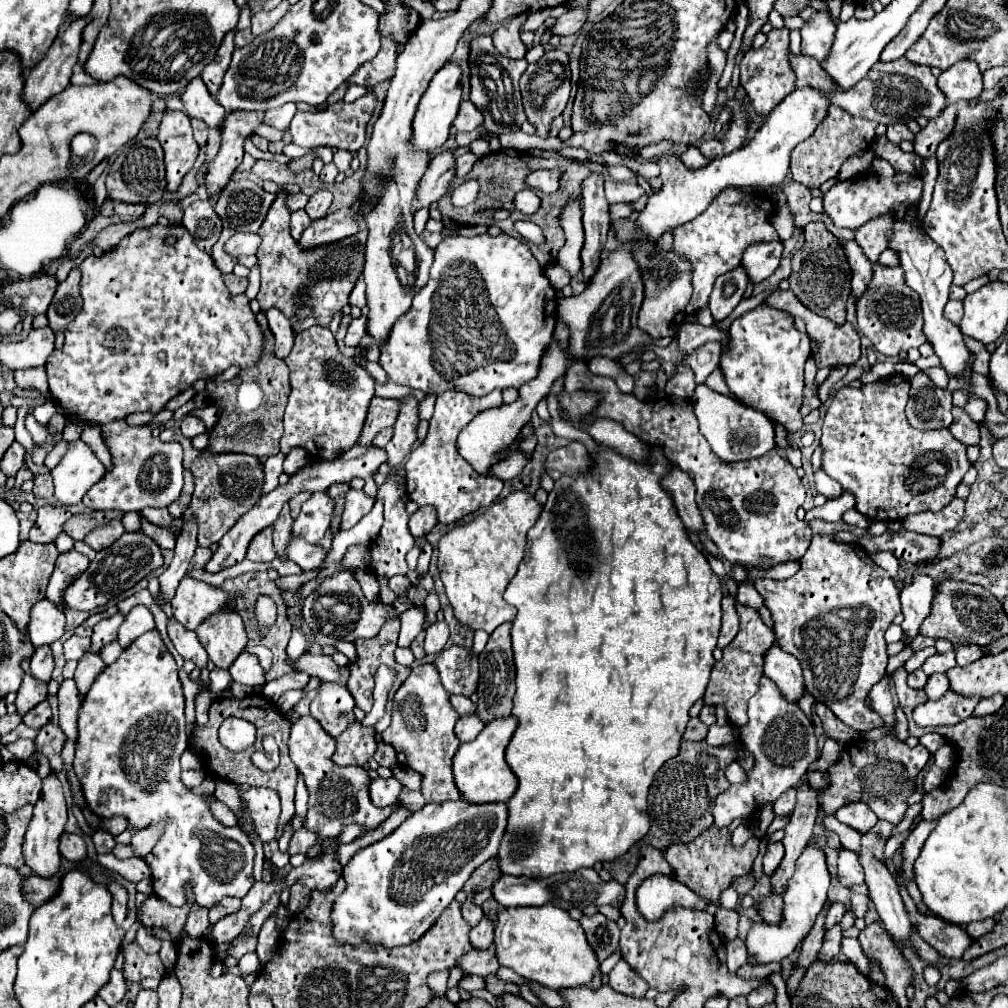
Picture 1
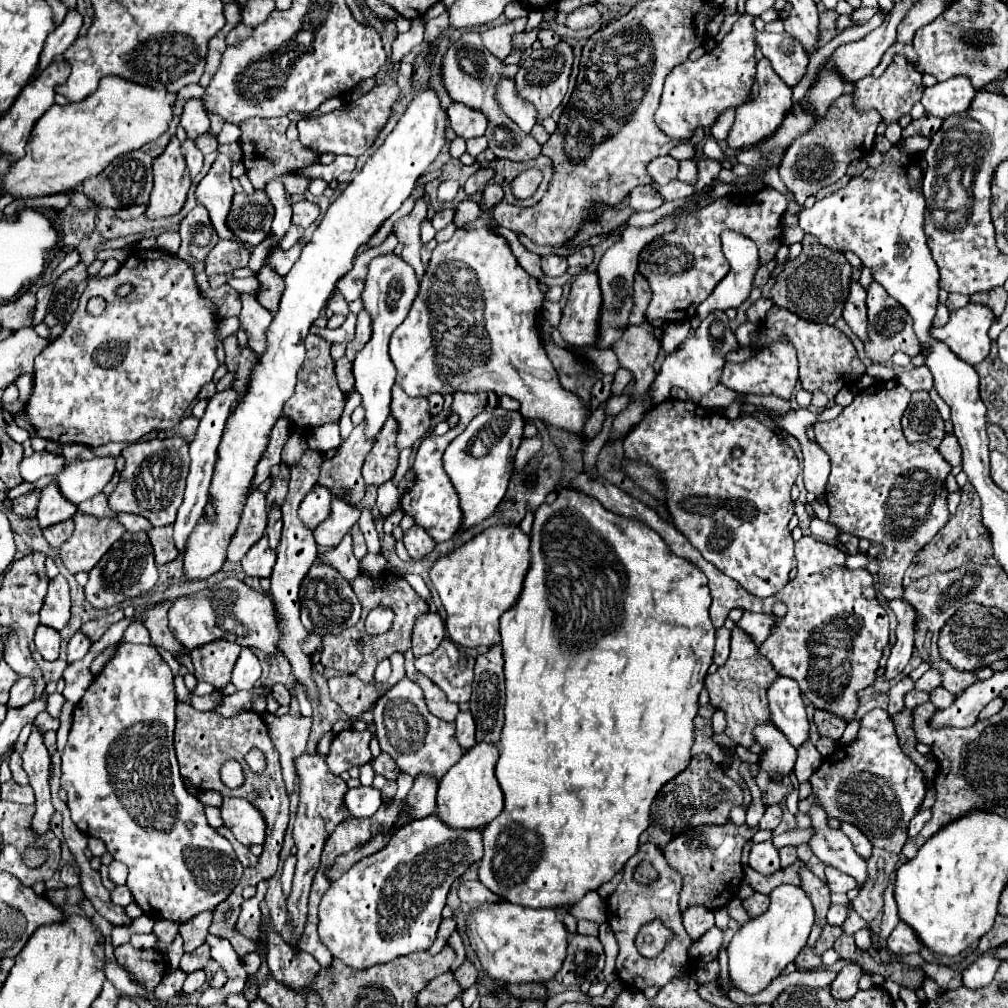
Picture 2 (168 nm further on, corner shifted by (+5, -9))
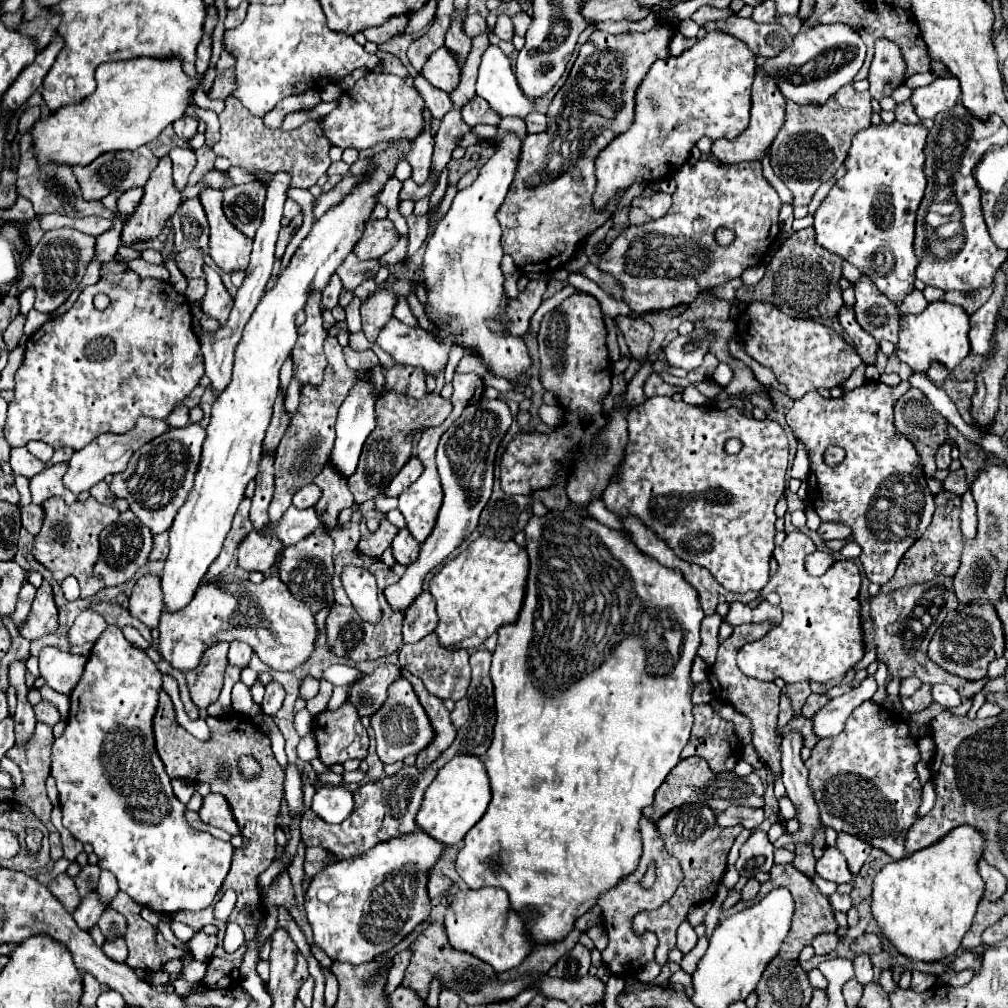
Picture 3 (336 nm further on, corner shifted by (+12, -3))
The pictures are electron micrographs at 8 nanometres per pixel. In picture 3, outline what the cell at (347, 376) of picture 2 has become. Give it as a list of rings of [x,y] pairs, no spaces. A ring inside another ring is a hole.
[[[336,339],[324,341],[324,353],[328,357],[324,381],[320,387],[304,387],[302,389],[300,407],[298,407],[292,423],[288,425],[288,429],[280,441],[280,447],[276,451],[276,463],[274,463],[276,487],[274,487],[274,499],[270,505],[272,527],[278,525],[282,515],[292,505],[292,495],[296,493],[296,487],[302,487],[304,483],[312,483],[314,473],[320,471],[320,467],[324,467],[324,463],[328,461],[330,451],[334,447],[334,437],[336,437],[334,425],[336,425],[338,409],[340,409],[342,401],[346,399],[348,391],[352,389],[352,385],[356,383],[356,379],[360,377],[358,371],[354,371],[346,365],[344,355],[342,355],[342,347],[338,345]]]

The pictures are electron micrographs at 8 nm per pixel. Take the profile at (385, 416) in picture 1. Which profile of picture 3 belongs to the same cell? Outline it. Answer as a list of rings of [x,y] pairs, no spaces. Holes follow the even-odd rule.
[[[328,461],[324,469],[314,477],[314,483],[322,489],[322,497],[316,503],[316,509],[320,509],[326,529],[334,529],[338,523],[338,513],[346,507],[354,505],[352,493],[348,489],[348,481],[342,473],[334,469],[334,465]]]

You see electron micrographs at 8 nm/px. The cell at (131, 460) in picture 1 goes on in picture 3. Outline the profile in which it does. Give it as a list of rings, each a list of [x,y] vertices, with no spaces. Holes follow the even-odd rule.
[[[186,425],[182,429],[168,429],[160,437],[142,445],[132,453],[126,471],[114,475],[110,483],[110,491],[114,497],[122,497],[130,503],[130,509],[138,515],[138,519],[150,527],[152,533],[166,531],[178,509],[184,505],[188,491],[192,489],[192,479],[196,467],[200,463],[200,451],[204,443],[206,431],[198,425]]]

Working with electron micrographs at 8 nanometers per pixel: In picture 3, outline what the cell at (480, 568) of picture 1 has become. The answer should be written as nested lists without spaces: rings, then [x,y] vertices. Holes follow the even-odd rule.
[[[480,535],[474,539],[466,551],[462,551],[456,559],[448,561],[432,579],[430,579],[430,593],[436,601],[438,609],[438,627],[436,633],[440,637],[440,643],[444,647],[452,649],[472,649],[484,643],[492,633],[496,633],[498,627],[516,621],[516,615],[522,607],[524,599],[524,587],[528,577],[528,555],[526,549],[510,541],[500,541],[496,537]]]

